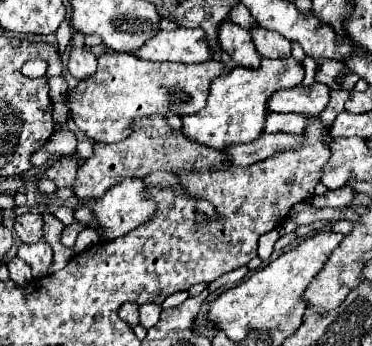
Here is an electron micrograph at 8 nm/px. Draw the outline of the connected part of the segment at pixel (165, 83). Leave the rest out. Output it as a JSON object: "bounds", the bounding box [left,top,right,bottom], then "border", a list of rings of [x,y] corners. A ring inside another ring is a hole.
{"bounds":[67,52,226,142],"border":[[[108,52],[98,58],[98,78],[88,84],[80,84],[67,100],[72,118],[90,140],[94,142],[118,142],[130,132],[130,124],[142,116],[162,114],[174,110],[174,114],[194,114],[206,106],[210,82],[224,74],[226,66],[218,60],[206,60],[200,64],[158,64],[136,58],[128,52]],[[82,114],[88,114],[82,118]]]}

